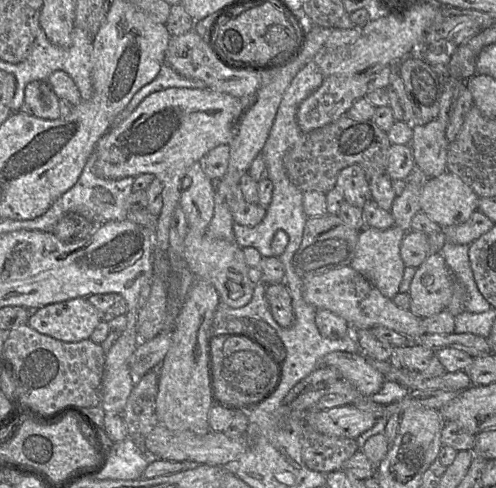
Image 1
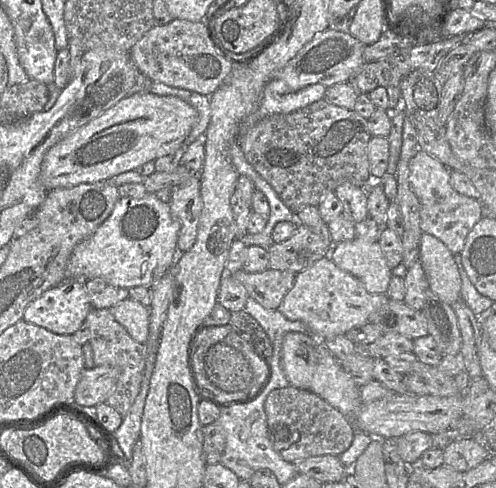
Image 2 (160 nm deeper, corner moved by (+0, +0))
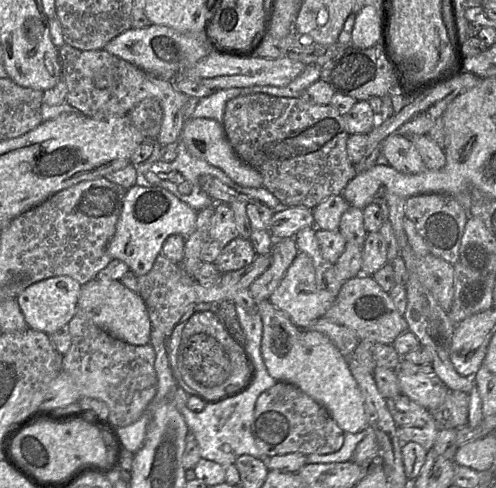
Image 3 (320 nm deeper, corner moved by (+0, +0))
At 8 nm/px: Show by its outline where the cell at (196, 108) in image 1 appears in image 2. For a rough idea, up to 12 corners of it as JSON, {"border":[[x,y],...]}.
{"border":[[128,95],[54,145],[47,190],[106,181],[185,149],[175,96]]}

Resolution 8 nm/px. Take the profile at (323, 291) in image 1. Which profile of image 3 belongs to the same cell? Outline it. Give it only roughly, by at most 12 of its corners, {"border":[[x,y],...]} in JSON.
{"border":[[298,253],[269,297],[296,326],[325,316],[336,296]]}

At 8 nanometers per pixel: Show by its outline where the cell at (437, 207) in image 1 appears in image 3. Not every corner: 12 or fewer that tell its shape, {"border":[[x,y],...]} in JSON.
{"border":[[388,135],[381,152],[405,174],[427,169],[407,136]]}

